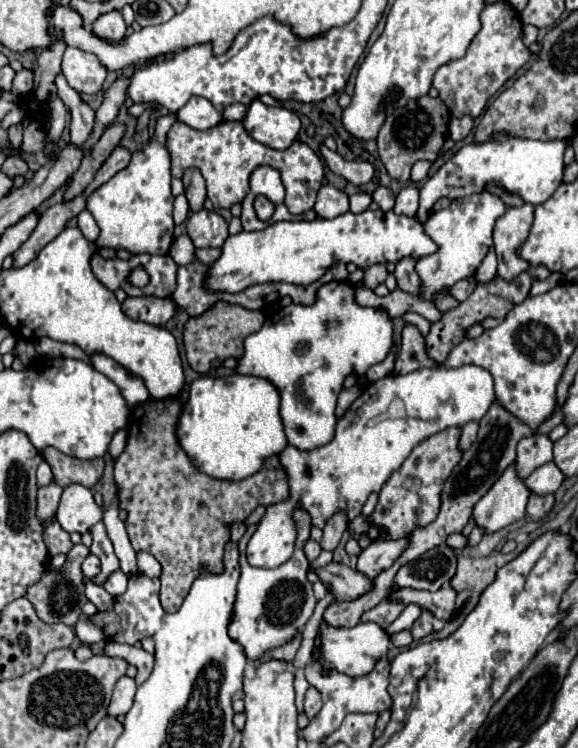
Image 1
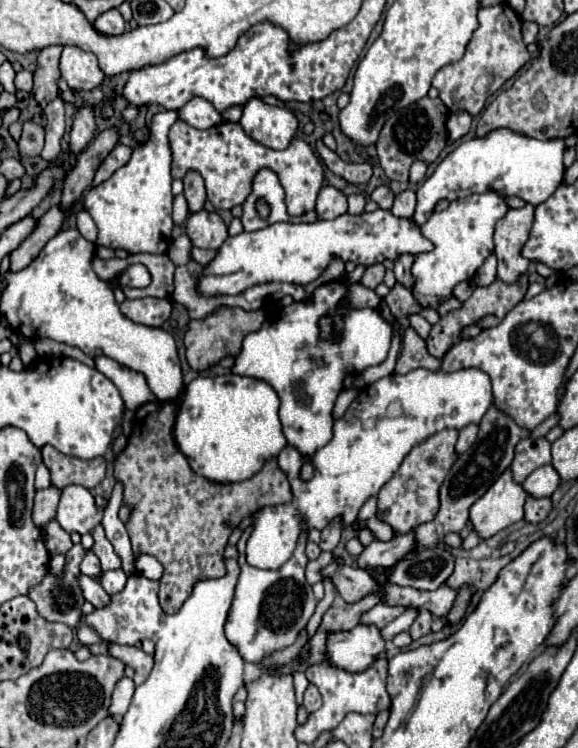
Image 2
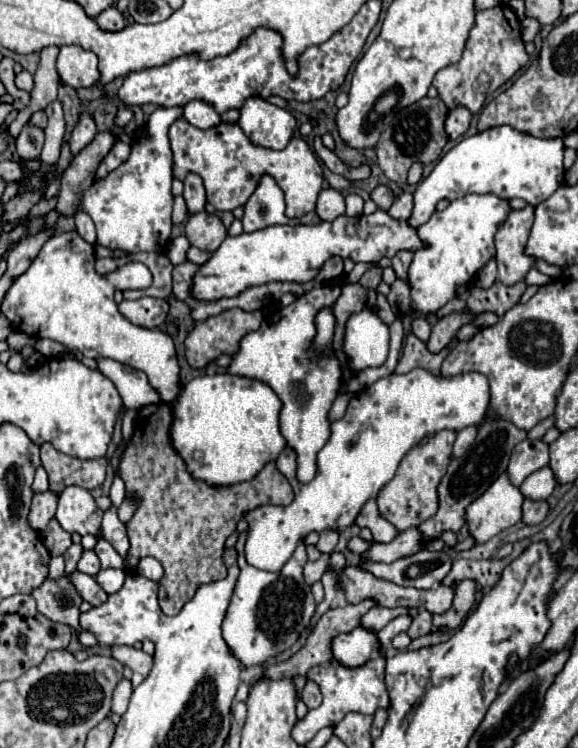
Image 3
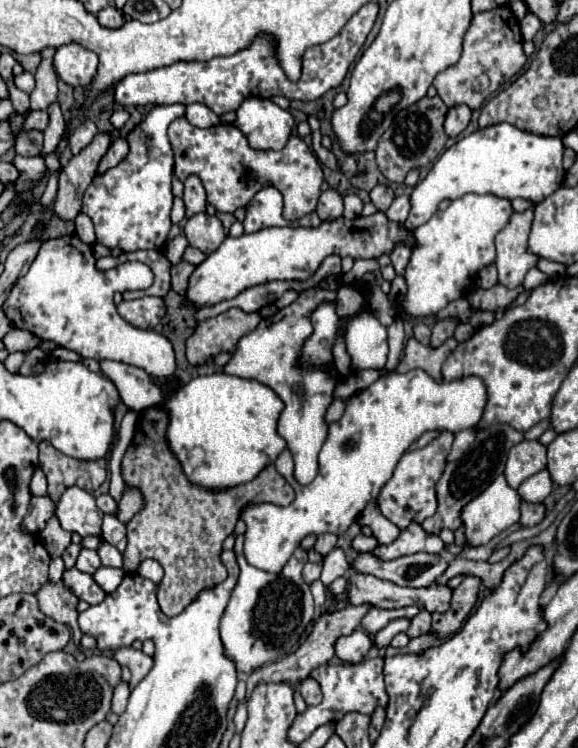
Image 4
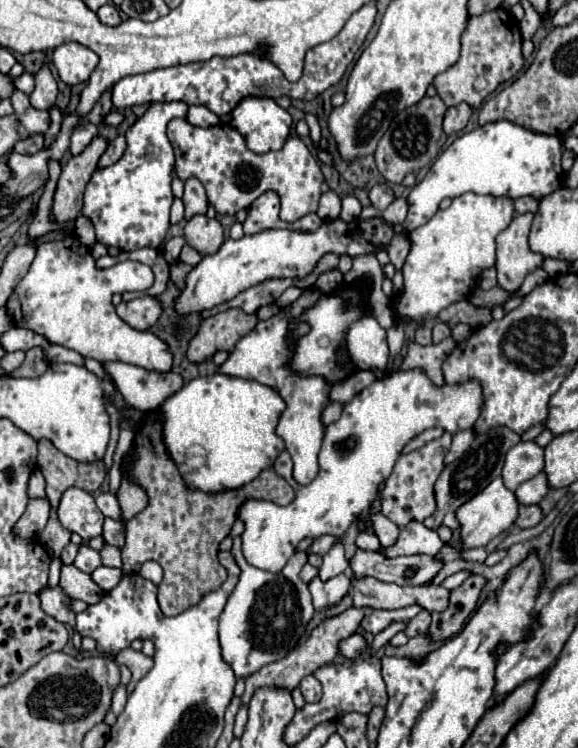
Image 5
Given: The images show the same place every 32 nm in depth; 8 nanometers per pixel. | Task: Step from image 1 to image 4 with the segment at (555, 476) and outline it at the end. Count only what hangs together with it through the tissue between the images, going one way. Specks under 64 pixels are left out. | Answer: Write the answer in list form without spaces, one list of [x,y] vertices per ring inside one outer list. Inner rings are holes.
[[[544,468],[540,472],[536,472],[534,476],[530,476],[528,480],[524,480],[524,484],[520,484],[518,492],[522,496],[522,500],[526,502],[542,502],[554,488],[554,482],[550,478],[550,472]]]

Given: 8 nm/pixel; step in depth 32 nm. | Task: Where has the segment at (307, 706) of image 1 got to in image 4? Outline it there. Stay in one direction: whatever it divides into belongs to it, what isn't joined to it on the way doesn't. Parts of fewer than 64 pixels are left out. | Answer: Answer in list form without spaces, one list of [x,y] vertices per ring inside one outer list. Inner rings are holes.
[[[306,678],[306,680],[298,686],[298,690],[300,690],[300,694],[302,694],[302,698],[304,698],[304,702],[306,702],[308,706],[316,706],[316,704],[320,704],[320,700],[322,700],[322,692],[320,692],[320,686],[318,686],[316,680]]]

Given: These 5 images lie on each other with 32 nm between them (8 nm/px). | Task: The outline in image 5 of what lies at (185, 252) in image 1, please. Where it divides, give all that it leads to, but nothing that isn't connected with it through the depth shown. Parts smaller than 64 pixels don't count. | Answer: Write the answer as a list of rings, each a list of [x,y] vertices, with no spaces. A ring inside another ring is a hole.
[[[184,236],[170,238],[170,240],[166,242],[166,246],[164,246],[164,258],[166,258],[170,264],[176,264],[176,262],[180,260],[180,252],[182,252],[184,244],[186,244]]]

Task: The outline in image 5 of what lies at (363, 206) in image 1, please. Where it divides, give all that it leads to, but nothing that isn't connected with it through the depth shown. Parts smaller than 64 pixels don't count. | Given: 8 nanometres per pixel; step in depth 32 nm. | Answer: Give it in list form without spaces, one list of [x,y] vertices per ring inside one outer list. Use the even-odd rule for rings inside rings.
[[[344,196],[342,198],[342,214],[340,214],[342,220],[352,222],[352,220],[360,218],[360,212],[362,212],[362,204],[356,196]]]

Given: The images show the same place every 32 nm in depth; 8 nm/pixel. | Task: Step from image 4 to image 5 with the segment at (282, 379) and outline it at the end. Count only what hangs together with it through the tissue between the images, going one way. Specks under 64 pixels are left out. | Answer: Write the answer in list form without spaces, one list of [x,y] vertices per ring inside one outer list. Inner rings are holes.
[[[318,288],[304,290],[302,296],[296,302],[292,302],[288,308],[282,308],[270,320],[258,322],[256,328],[236,344],[230,358],[220,366],[222,374],[262,382],[262,384],[274,388],[284,398],[286,410],[280,416],[276,434],[286,442],[286,450],[290,452],[290,456],[294,460],[294,480],[298,484],[310,484],[318,474],[318,452],[320,452],[320,446],[324,440],[322,412],[330,404],[328,396],[330,396],[332,384],[324,376],[316,376],[316,374],[302,378],[290,368],[290,362],[292,362],[292,348],[290,346],[296,344],[304,334],[310,332],[306,322],[298,322],[294,328],[290,328],[290,322],[300,318],[324,294],[326,292],[320,292]]]

